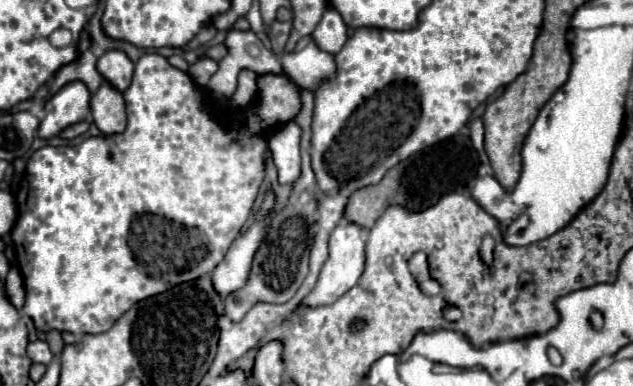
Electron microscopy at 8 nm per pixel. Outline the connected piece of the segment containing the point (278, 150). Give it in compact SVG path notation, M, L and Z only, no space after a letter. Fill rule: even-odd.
M295 122L279 126L269 136L269 148L273 154L273 162L277 166L279 184L293 184L301 174L299 140L301 140L301 128Z

